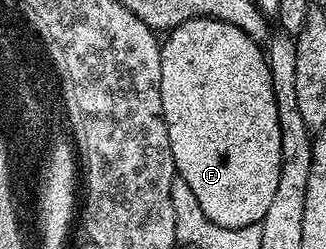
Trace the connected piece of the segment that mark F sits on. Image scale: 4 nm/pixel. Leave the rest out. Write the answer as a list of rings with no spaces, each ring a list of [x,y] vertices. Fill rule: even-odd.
[[[189,20],[178,28],[169,29],[167,40],[161,41],[160,47],[160,102],[162,113],[166,119],[168,130],[168,142],[172,146],[172,158],[174,159],[174,171],[177,176],[188,182],[192,194],[196,194],[196,202],[200,202],[200,210],[216,226],[225,228],[243,228],[253,224],[261,224],[264,214],[268,214],[268,206],[276,195],[276,186],[280,183],[280,122],[276,110],[276,98],[272,90],[272,78],[270,67],[266,65],[266,54],[263,45],[253,40],[248,34],[244,34],[236,26],[232,26],[223,20]]]

